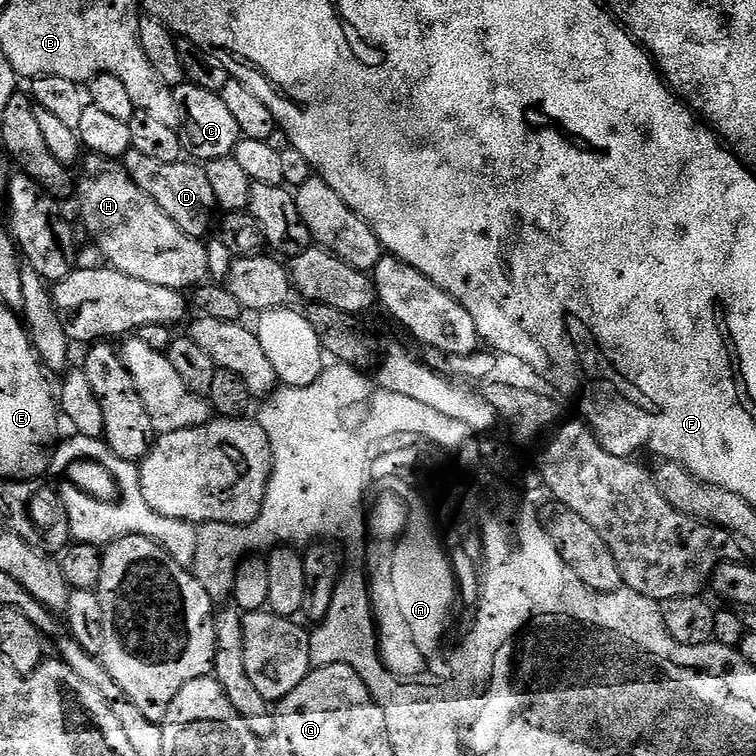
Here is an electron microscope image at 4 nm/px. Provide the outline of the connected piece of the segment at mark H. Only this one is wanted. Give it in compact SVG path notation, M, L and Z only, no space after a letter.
M88 154L83 157L83 168L84 173L78 176L80 216L97 250L111 267L154 286L181 290L195 289L208 280L204 244L197 237L178 230L162 206L134 183L120 160Z

